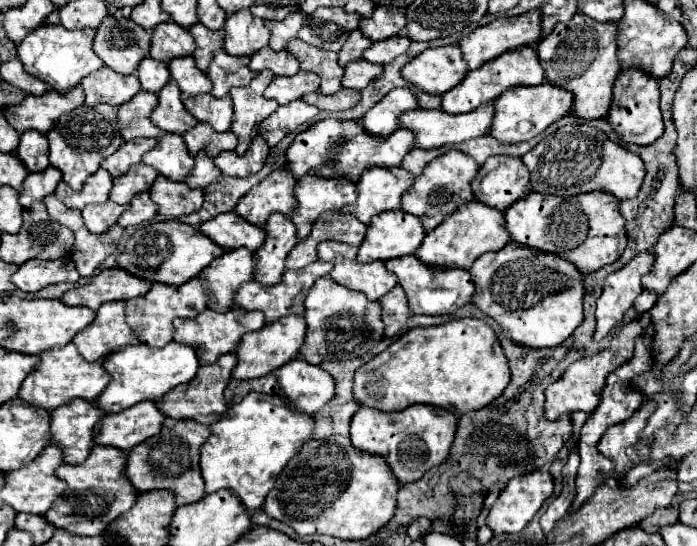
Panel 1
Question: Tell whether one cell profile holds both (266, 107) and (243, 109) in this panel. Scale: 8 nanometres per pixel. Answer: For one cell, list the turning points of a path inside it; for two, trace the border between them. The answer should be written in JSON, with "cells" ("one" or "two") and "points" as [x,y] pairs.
{"cells":"one","points":[[257,109],[244,107]]}

